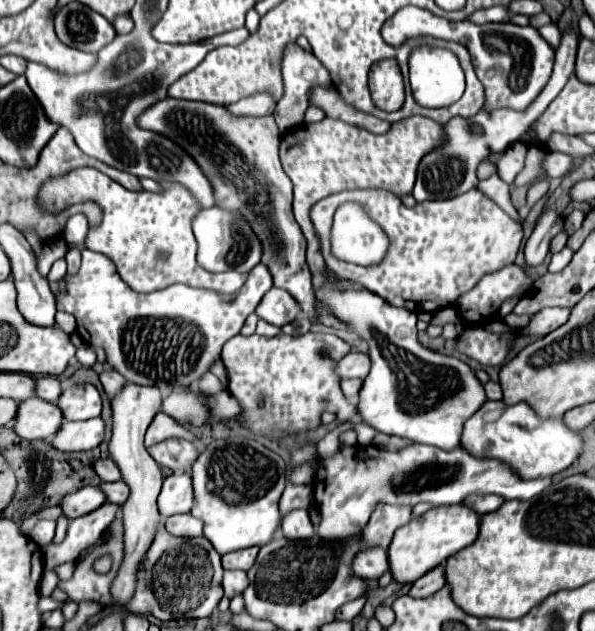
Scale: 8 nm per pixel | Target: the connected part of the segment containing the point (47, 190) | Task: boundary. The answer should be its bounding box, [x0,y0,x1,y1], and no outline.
[38,167,246,293]

